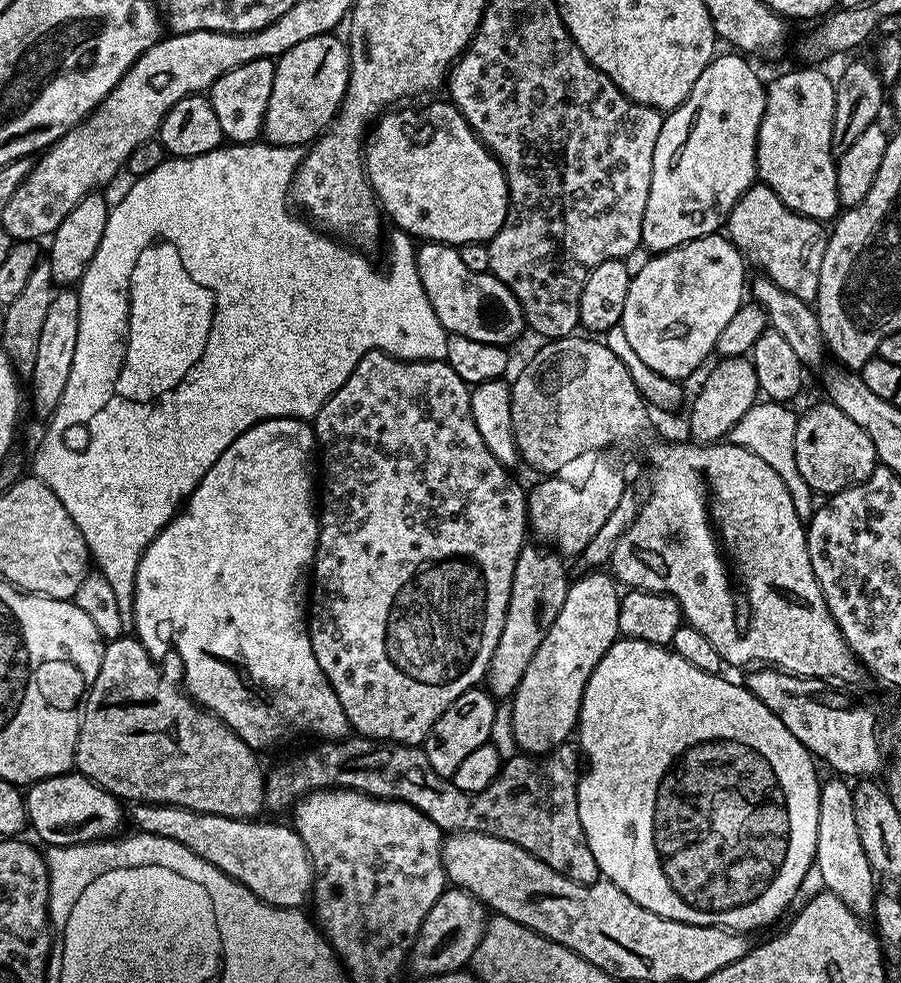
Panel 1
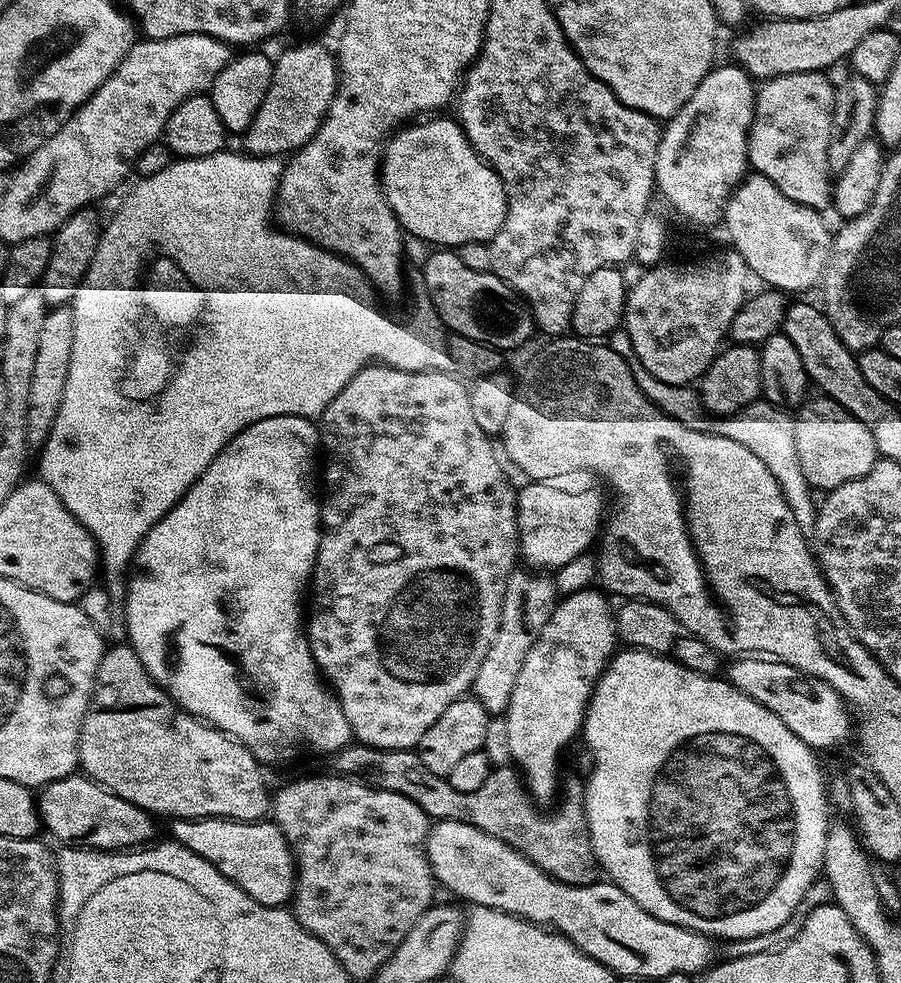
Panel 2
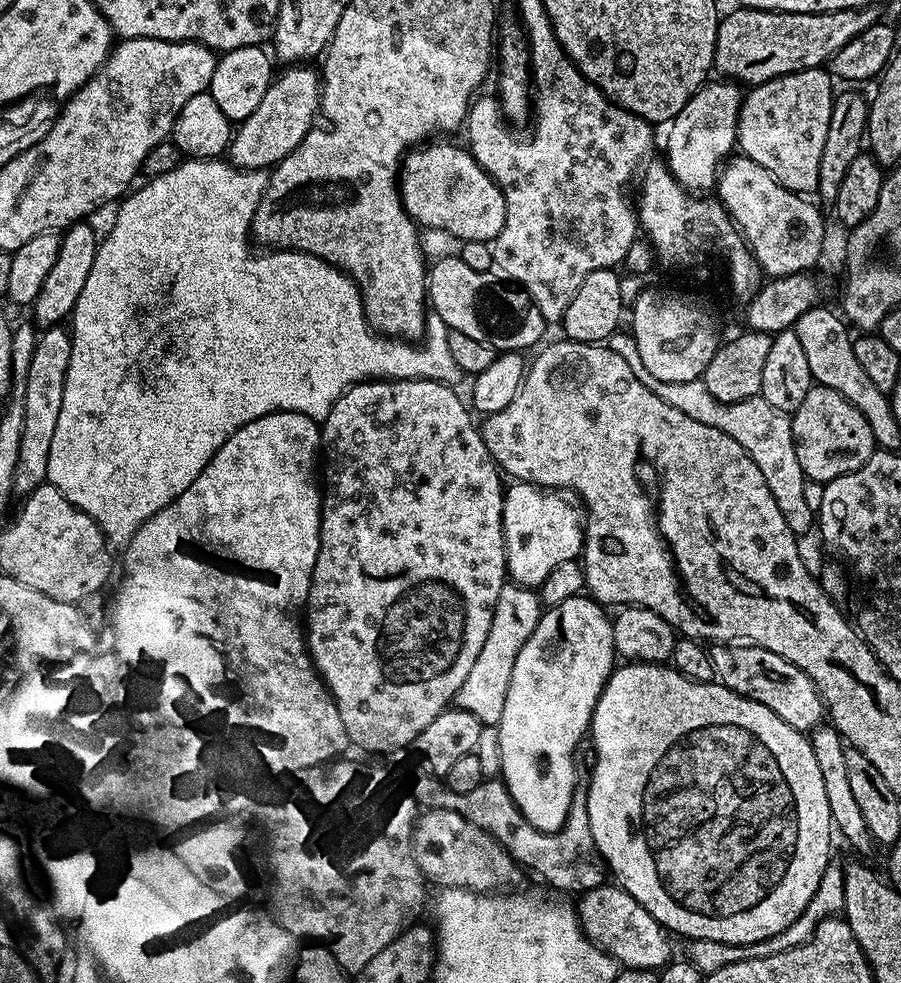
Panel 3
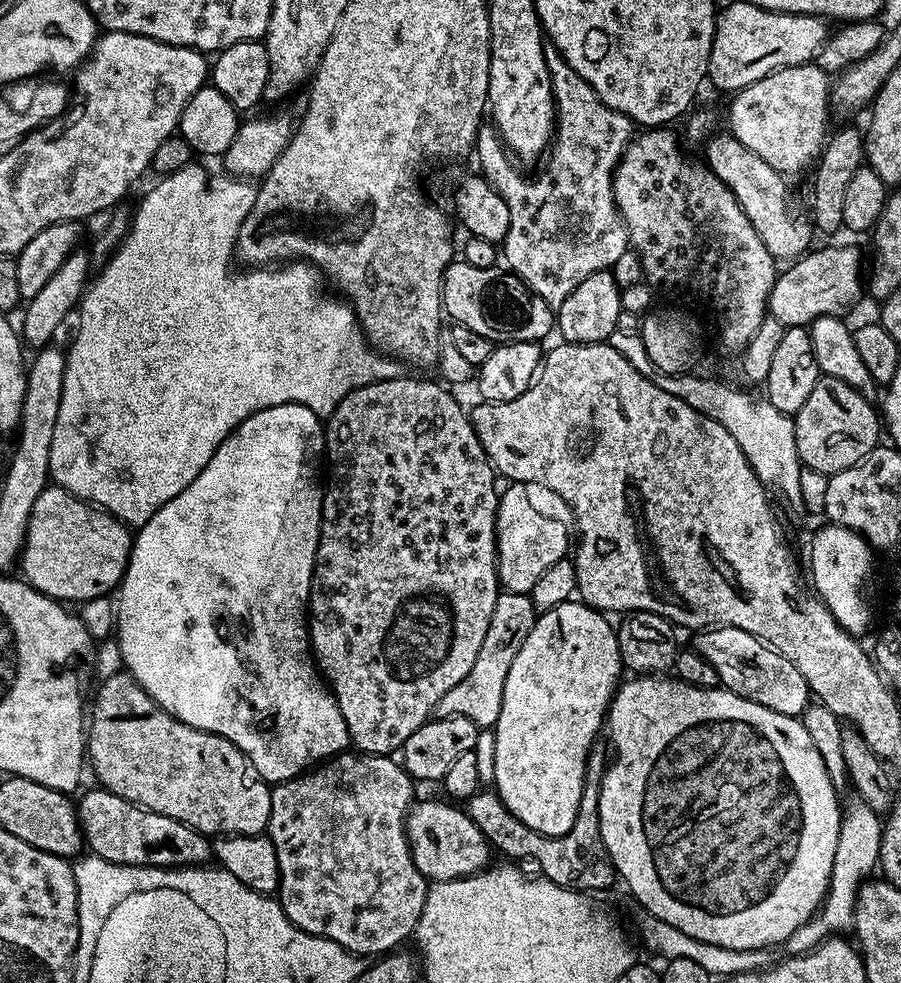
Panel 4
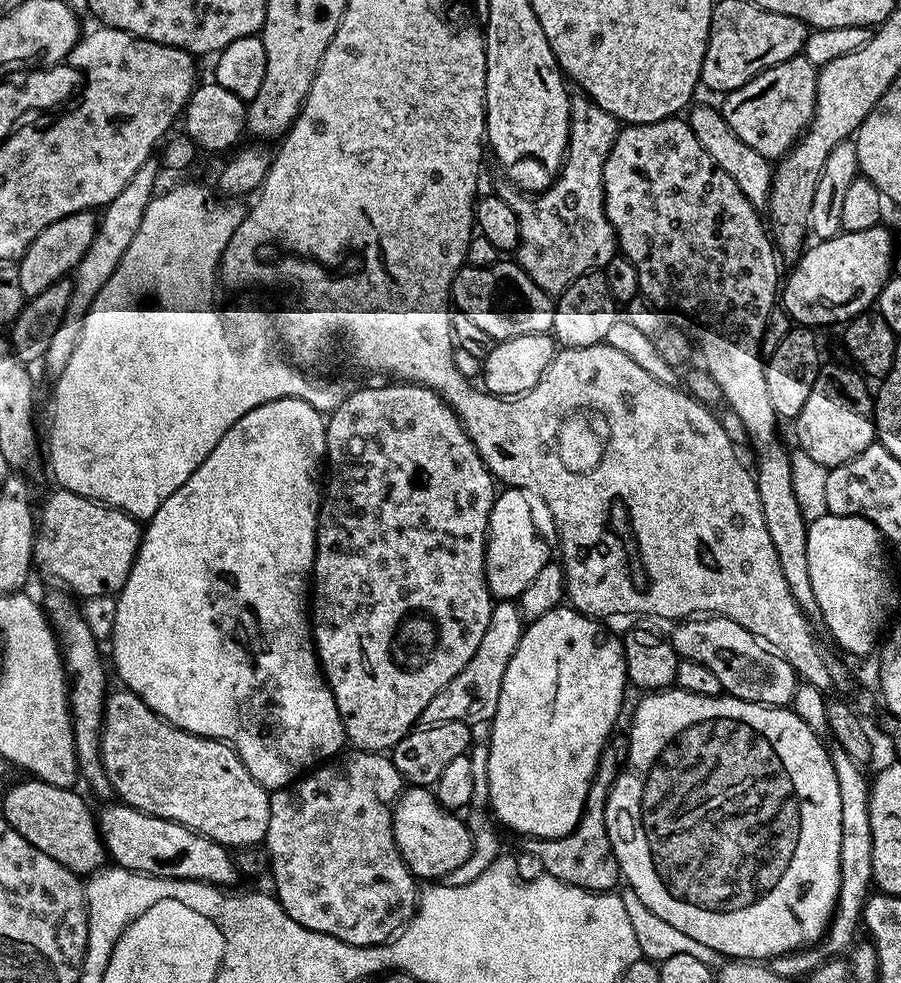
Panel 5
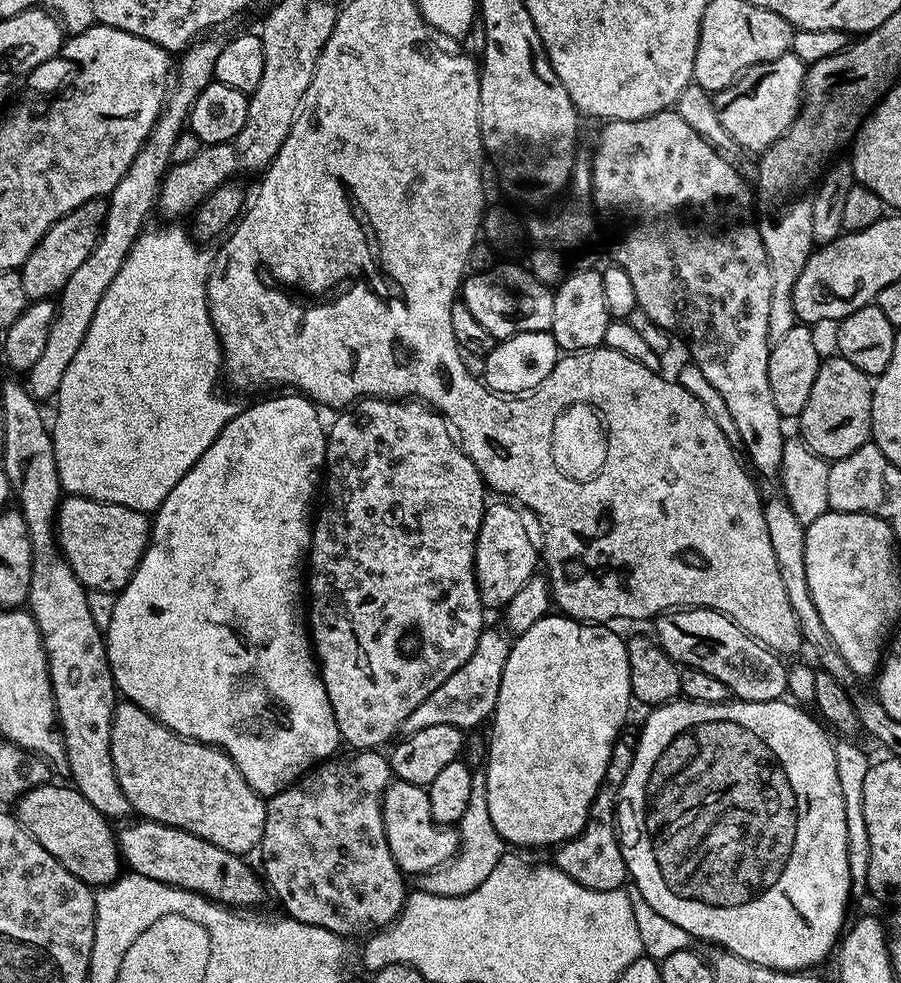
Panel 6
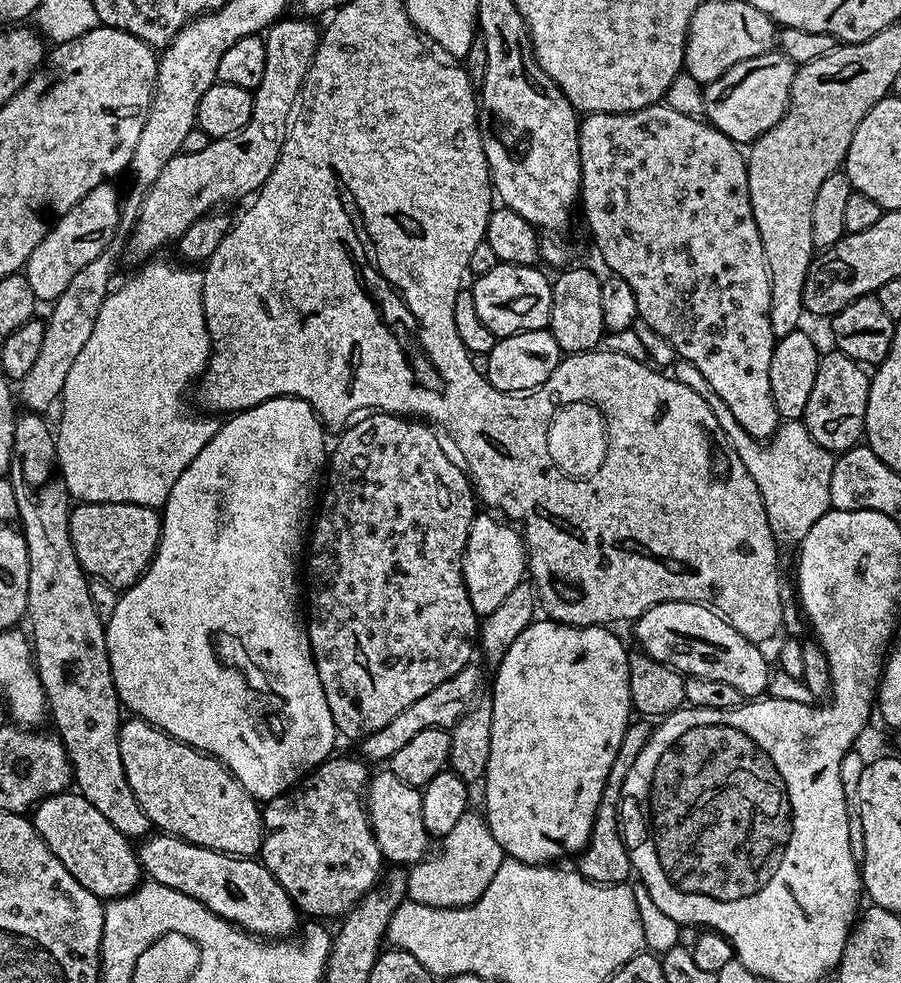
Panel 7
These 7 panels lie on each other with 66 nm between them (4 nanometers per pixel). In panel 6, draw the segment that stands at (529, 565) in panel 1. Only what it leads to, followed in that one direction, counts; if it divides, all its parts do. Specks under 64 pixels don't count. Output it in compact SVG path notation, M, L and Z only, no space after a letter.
M485 627L480 633L474 654L470 654L466 663L458 666L458 670L454 670L454 674L450 674L450 678L446 678L446 682L442 682L442 686L430 694L430 698L424 699L410 713L410 718L400 724L400 732L404 736L426 730L429 726L454 726L469 730L491 717L496 711L498 690L502 686L502 670L506 670L506 658L512 649L509 633L497 628Z

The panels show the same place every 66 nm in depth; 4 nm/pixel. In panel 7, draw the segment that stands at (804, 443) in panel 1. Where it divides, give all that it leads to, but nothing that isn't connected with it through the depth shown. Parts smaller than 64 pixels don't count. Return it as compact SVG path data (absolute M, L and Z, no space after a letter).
M829 350L821 355L818 378L814 378L814 386L810 389L810 402L806 402L802 421L810 438L814 438L818 446L830 453L839 454L861 443L866 422L869 383L869 373L861 365L846 358L846 354Z

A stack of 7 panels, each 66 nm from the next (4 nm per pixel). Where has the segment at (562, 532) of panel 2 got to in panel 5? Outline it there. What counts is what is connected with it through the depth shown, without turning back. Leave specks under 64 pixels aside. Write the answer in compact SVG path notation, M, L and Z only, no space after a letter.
M505 487L499 493L490 510L488 541L484 555L484 577L493 601L519 601L522 590L530 586L530 581L550 563L548 544L536 529L532 508L528 505L529 493L522 488Z

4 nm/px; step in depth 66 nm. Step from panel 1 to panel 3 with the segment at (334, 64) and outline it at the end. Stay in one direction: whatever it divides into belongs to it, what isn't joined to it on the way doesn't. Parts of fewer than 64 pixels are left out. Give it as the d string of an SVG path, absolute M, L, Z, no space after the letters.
M301 62L283 69L285 72L275 77L271 86L266 90L266 98L262 98L258 110L250 114L250 118L239 121L238 127L232 133L232 143L228 145L226 153L227 159L235 168L258 168L261 170L271 170L282 162L306 138L306 134L316 121L316 113L320 111L320 86L322 76L307 63Z

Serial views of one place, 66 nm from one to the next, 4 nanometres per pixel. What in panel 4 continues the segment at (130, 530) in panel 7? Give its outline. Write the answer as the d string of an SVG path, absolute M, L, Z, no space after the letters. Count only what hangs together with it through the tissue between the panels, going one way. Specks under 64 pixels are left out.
M49 486L34 502L18 568L24 571L22 576L27 583L53 600L83 602L107 596L119 589L126 574L133 539L129 525L117 516L80 500L65 488Z

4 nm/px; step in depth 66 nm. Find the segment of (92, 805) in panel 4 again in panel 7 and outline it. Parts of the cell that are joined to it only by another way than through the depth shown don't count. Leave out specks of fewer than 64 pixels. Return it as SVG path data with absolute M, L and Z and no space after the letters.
M152 834L139 845L138 855L143 875L153 884L170 886L170 890L178 890L190 898L194 898L202 906L218 914L223 920L229 920L237 928L243 928L254 936L261 938L288 938L296 928L298 909L293 904L286 890L270 874L270 870L256 858L243 856L227 856L202 846L194 846L177 836Z

